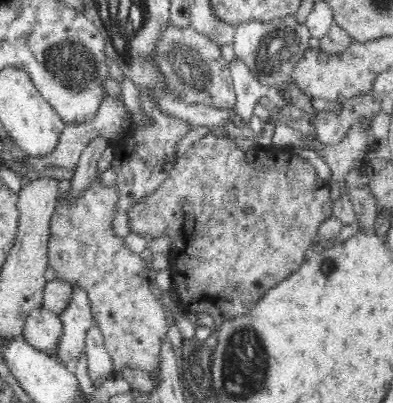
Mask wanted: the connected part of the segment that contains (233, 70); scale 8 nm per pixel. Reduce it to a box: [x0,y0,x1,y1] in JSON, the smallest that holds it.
[229,56,267,126]

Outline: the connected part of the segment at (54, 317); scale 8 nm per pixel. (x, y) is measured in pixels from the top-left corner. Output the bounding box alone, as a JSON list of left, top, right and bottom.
[22,305,64,359]

